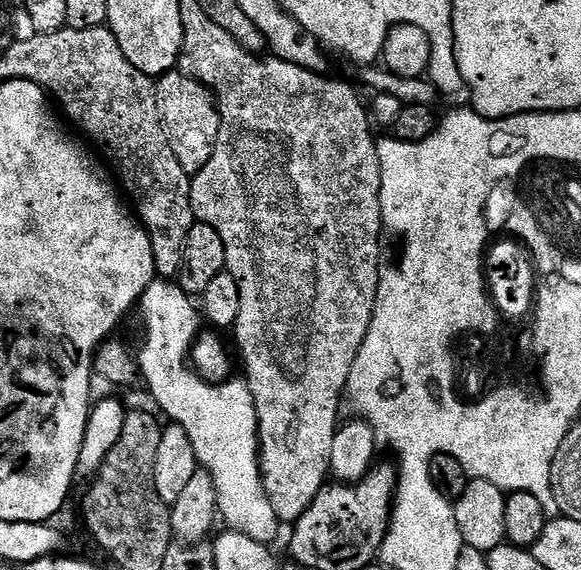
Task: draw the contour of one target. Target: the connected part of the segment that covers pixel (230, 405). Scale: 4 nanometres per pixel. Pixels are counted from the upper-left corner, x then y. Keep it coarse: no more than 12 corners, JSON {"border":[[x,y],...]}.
{"border":[[245,380],[174,401],[229,528],[270,543],[280,522],[258,466]]}

